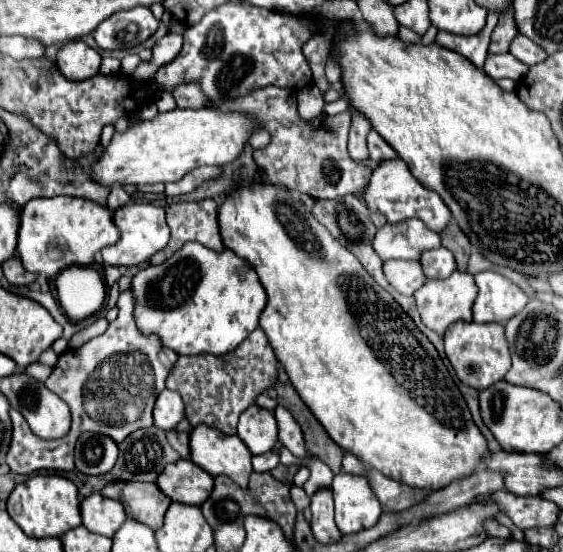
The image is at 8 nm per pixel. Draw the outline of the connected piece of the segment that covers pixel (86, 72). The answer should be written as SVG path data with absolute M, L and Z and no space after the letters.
M74 39L60 47L56 55L56 67L70 81L84 81L98 73L100 55L82 39Z

